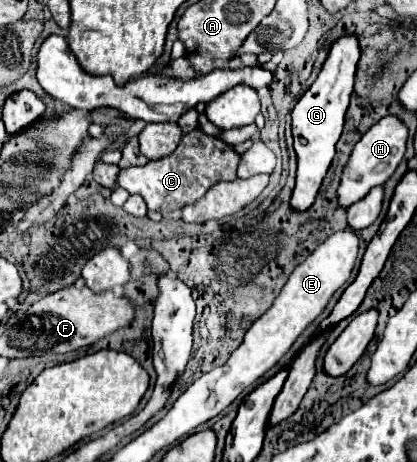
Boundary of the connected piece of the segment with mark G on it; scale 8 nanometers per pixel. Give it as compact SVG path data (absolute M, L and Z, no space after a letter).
M344 36L338 42L334 42L316 82L304 92L304 96L298 100L298 104L292 110L292 136L294 136L298 170L296 170L296 186L290 198L290 208L296 212L304 212L314 204L318 188L334 158L334 146L342 134L344 114L354 86L358 58L360 58L360 46L356 36Z

